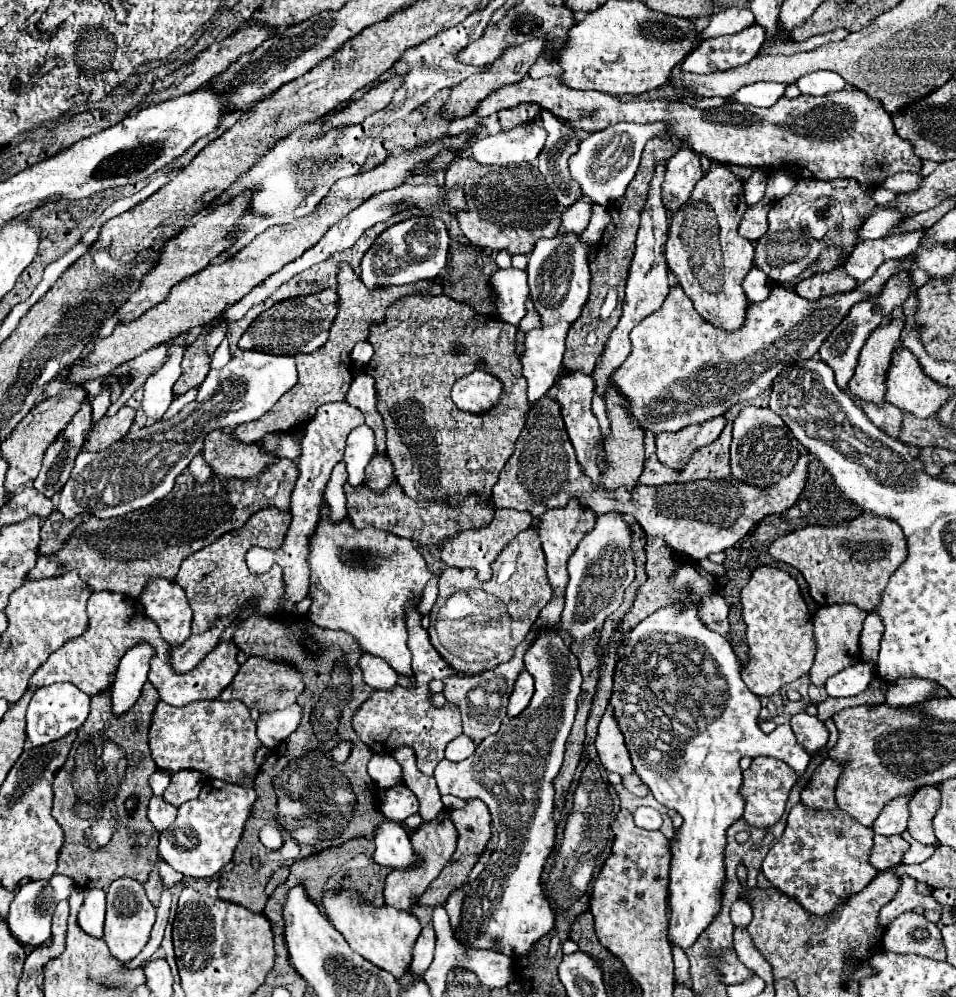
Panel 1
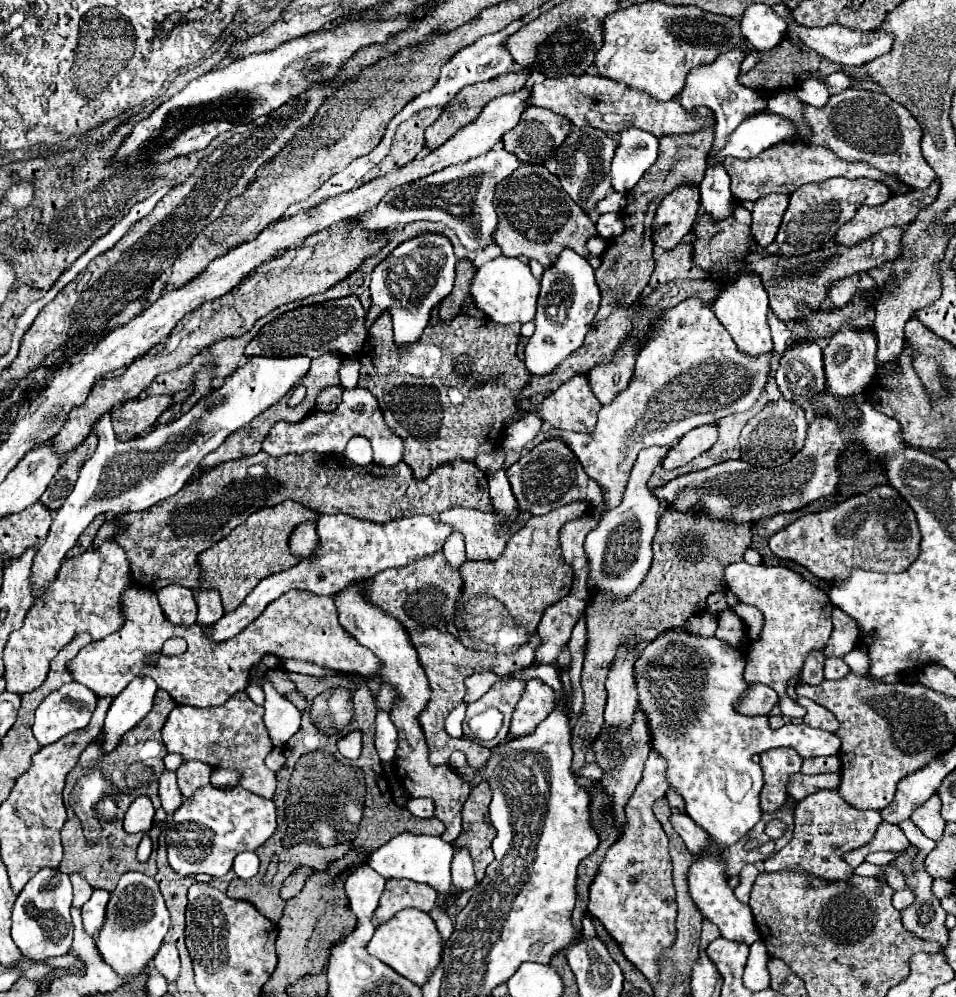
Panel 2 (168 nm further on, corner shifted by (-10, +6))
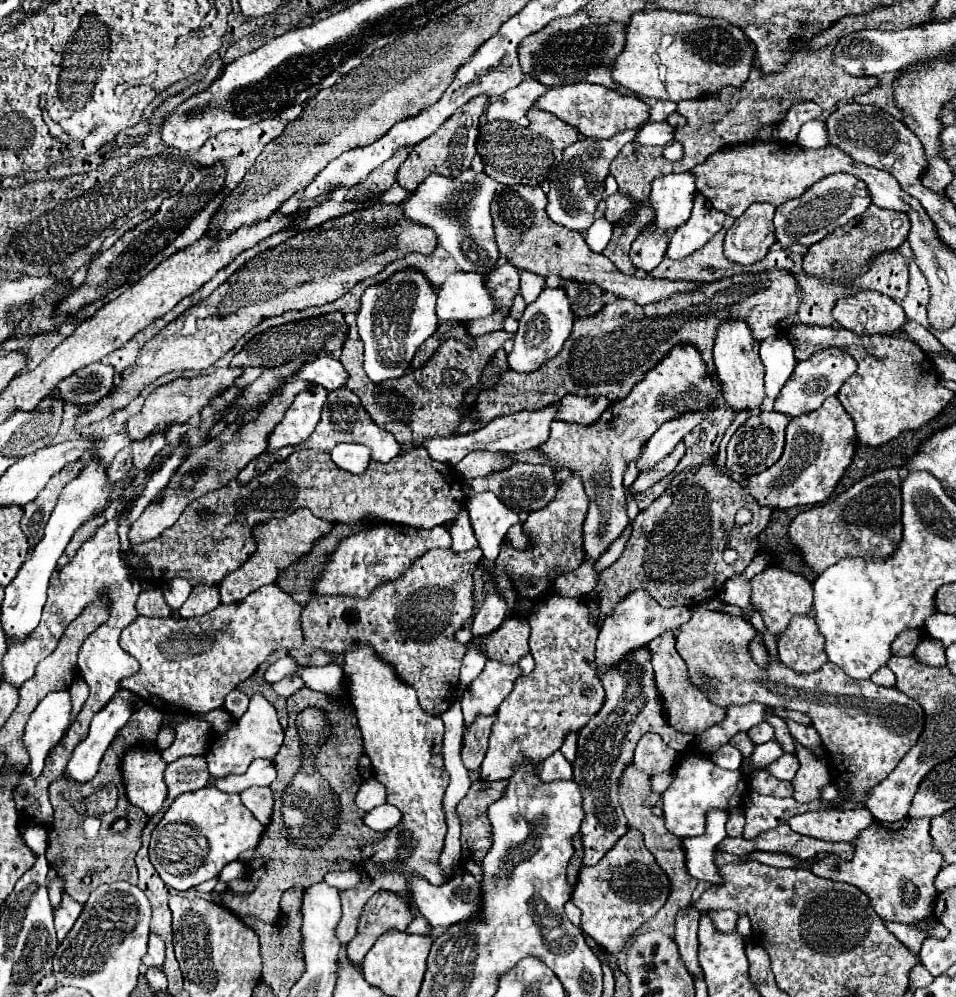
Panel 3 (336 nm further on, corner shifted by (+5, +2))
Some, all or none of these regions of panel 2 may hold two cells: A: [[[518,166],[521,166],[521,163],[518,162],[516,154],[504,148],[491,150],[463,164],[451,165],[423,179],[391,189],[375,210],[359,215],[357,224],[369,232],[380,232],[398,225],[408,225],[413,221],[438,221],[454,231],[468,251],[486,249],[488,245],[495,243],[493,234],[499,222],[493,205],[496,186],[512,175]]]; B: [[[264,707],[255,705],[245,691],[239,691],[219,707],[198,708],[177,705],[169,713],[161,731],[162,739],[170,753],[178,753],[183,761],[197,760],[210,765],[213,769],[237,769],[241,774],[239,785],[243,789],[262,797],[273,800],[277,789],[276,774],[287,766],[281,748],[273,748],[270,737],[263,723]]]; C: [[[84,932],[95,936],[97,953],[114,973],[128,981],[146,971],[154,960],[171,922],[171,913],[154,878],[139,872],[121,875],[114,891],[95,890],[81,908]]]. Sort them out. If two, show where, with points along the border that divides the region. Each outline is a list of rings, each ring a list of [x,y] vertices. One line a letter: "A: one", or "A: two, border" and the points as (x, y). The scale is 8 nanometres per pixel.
A: one
B: two, border (272, 747), (266, 755), (265, 763), (275, 774)
C: two, border (110, 892), (105, 905), (103, 923), (95, 935)

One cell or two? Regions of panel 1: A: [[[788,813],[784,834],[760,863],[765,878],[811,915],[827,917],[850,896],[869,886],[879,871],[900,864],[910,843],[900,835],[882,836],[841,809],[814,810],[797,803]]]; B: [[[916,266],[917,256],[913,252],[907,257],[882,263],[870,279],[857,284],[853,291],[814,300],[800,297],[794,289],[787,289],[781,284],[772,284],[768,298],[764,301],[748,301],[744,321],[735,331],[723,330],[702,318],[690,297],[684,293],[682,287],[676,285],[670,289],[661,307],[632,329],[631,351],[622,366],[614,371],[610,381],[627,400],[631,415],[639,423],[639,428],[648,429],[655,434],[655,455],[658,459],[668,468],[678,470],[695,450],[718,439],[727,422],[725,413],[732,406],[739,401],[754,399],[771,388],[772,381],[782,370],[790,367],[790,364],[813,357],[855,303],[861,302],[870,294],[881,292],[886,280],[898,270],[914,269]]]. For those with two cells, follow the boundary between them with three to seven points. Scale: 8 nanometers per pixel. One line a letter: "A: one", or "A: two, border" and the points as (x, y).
A: two, border (875, 834), (869, 854), (869, 861), (879, 870)
B: two, border (724, 415), (719, 414), (699, 424), (689, 424), (679, 430), (660, 431), (655, 434)

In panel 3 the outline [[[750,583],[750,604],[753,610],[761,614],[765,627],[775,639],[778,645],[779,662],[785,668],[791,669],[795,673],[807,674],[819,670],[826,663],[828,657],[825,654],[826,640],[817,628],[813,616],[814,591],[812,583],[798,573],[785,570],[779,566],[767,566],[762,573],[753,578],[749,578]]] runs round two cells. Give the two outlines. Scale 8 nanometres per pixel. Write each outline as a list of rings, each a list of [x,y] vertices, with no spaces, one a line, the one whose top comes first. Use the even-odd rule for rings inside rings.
[[[767,566],[762,573],[749,578],[750,604],[761,614],[765,627],[775,639],[780,639],[794,617],[813,615],[812,583],[798,573],[779,566]]]
[[[813,615],[794,617],[789,623],[788,629],[777,640],[779,662],[795,673],[813,673],[813,671],[819,670],[828,660],[824,649],[825,643],[826,640],[817,628]]]

